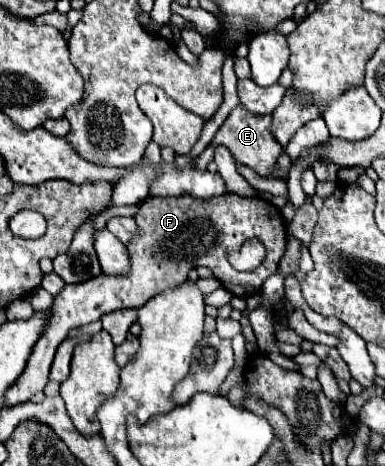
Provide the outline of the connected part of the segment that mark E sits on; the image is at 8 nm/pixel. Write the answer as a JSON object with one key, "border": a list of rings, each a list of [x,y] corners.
{"border":[[[239,104],[237,108],[231,110],[225,124],[215,134],[215,142],[225,144],[231,150],[235,162],[253,168],[255,172],[259,172],[259,176],[267,176],[271,172],[271,166],[275,166],[279,154],[283,152],[279,142],[275,142],[275,138],[271,136],[269,124],[271,124],[271,116],[251,116],[251,112],[247,112]]]}

